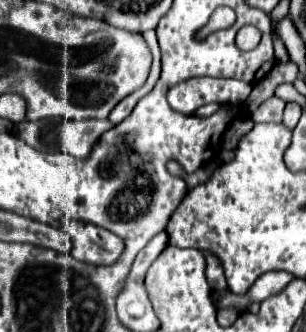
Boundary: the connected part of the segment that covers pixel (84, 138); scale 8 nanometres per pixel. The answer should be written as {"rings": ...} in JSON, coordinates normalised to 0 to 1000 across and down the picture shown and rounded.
{"rings":[[[268,358],[268,364],[209,364],[203,370],[203,449],[248,473],[281,479],[327,419],[327,407],[373,377],[353,358]]]}

